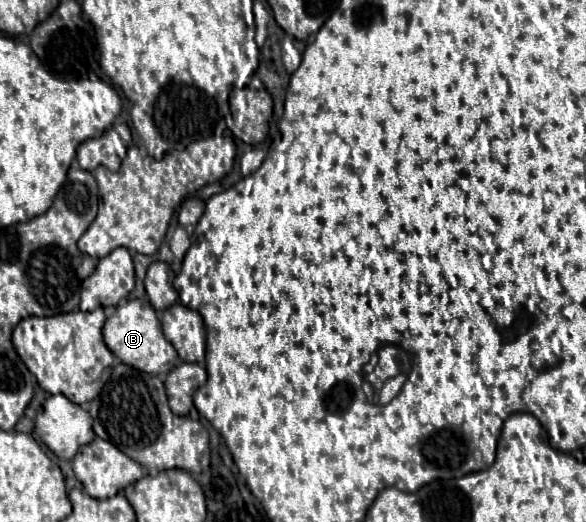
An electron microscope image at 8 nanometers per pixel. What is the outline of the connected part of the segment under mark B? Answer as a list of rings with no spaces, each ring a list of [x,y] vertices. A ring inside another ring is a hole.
[[[137,298],[137,300],[127,300],[121,306],[117,306],[117,312],[107,318],[103,326],[103,338],[107,348],[127,366],[133,366],[141,372],[147,374],[167,374],[171,368],[179,364],[179,356],[171,342],[163,336],[161,322],[157,320],[155,310],[151,308],[149,300]]]

